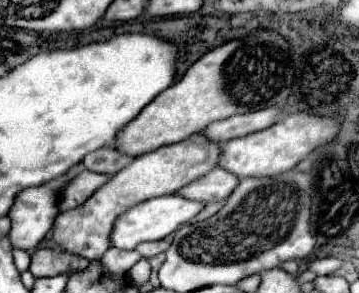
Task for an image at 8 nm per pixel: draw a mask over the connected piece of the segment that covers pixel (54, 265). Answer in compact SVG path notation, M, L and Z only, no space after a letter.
M37 249L31 255L31 267L29 271L33 277L53 277L61 273L75 273L89 265L87 259L71 255L67 251L49 251L49 249Z

